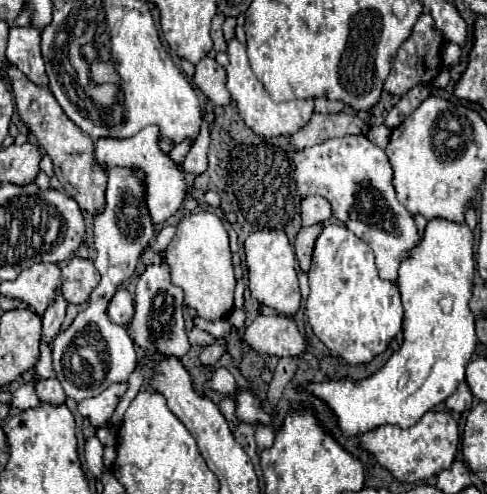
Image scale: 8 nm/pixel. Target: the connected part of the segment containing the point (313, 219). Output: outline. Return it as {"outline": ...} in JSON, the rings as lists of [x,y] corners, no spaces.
{"outline":[[[319,195],[305,197],[301,203],[301,217],[303,217],[303,227],[327,221],[331,217],[329,201],[325,197],[319,197]]]}

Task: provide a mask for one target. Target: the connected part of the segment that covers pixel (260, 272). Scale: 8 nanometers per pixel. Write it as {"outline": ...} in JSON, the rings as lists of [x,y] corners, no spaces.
{"outline":[[[255,231],[245,239],[245,263],[249,271],[249,291],[251,295],[281,315],[293,317],[301,307],[301,293],[297,281],[297,259],[289,239],[283,231]]]}

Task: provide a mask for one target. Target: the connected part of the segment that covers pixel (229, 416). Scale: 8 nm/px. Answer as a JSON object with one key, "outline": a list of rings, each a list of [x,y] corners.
{"outline":[[[221,397],[221,401],[219,401],[219,409],[221,409],[221,413],[225,415],[225,419],[227,419],[231,425],[237,425],[237,417],[235,417],[235,403],[233,403],[231,399]]]}

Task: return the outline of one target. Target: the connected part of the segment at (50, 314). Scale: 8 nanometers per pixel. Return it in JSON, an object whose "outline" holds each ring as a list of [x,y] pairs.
{"outline":[[[57,291],[55,301],[45,309],[43,313],[43,339],[47,339],[49,343],[53,341],[53,337],[59,333],[59,327],[65,319],[65,309],[67,309],[67,301],[63,299],[63,295]]]}

